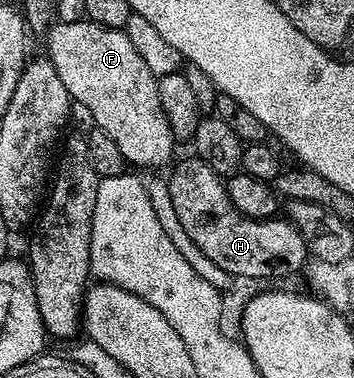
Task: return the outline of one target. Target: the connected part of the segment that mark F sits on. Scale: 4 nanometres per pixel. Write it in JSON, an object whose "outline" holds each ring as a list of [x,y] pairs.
{"outline":[[[86,18],[70,21],[71,32],[51,32],[47,36],[46,59],[51,61],[57,78],[69,90],[72,101],[95,119],[94,127],[109,134],[128,165],[159,168],[172,163],[177,141],[161,110],[159,81],[137,54],[130,35],[121,28],[106,28]]]}

